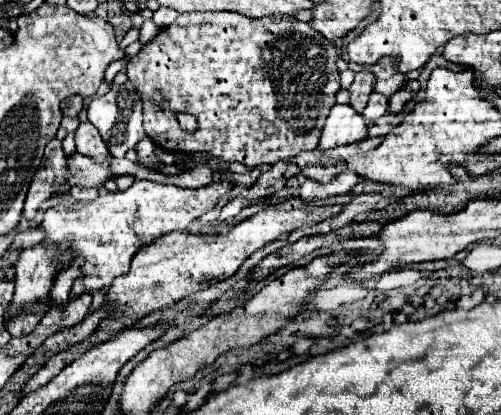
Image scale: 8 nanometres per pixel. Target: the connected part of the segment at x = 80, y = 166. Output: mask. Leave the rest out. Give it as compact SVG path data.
M76 152L68 160L68 186L72 186L72 184L96 186L96 188L104 186L106 180L116 178L116 174L112 174L112 170L110 170L110 162L112 162L112 158L96 162L94 158Z

